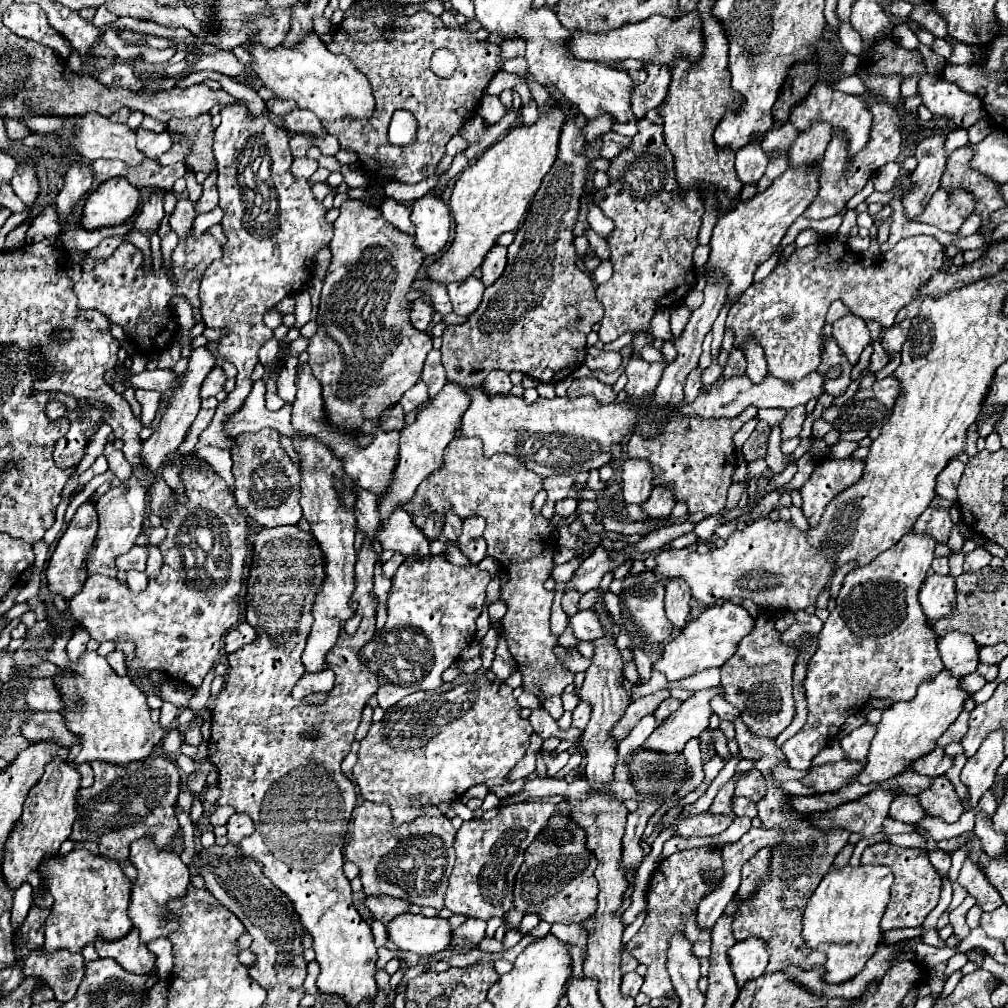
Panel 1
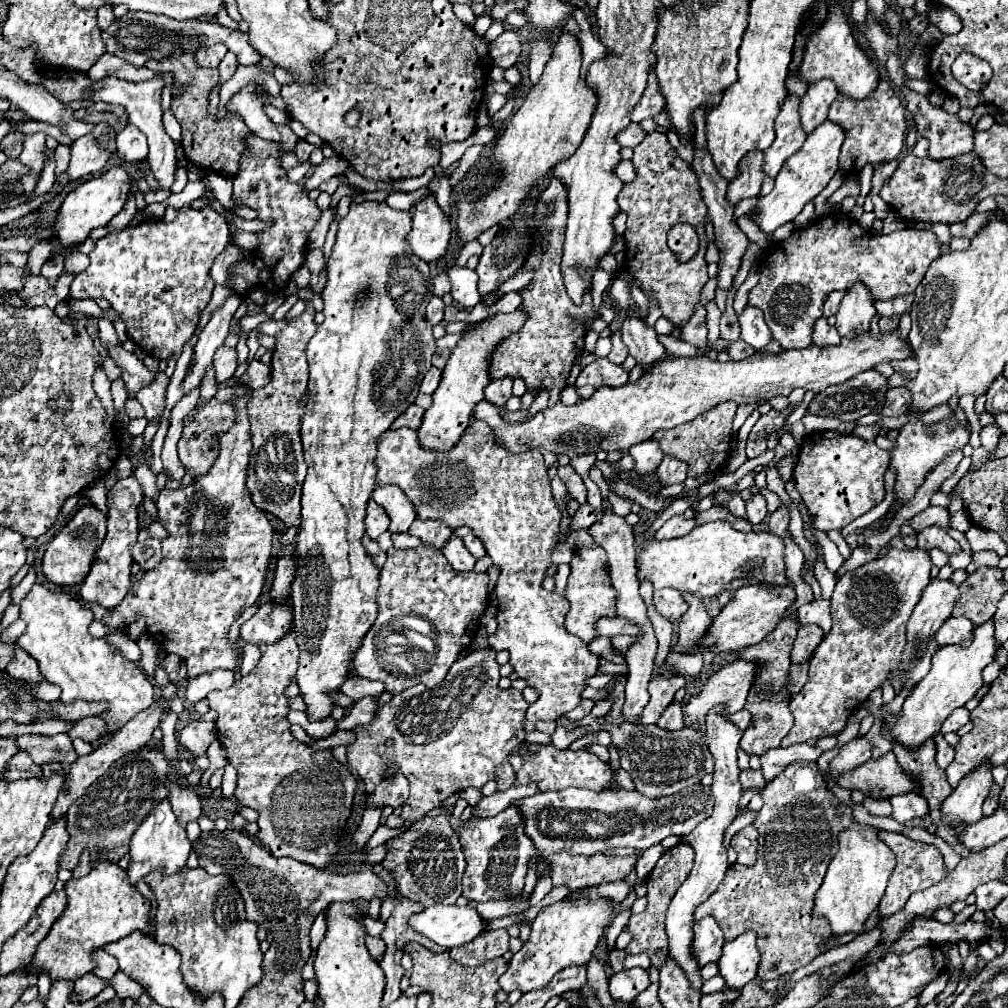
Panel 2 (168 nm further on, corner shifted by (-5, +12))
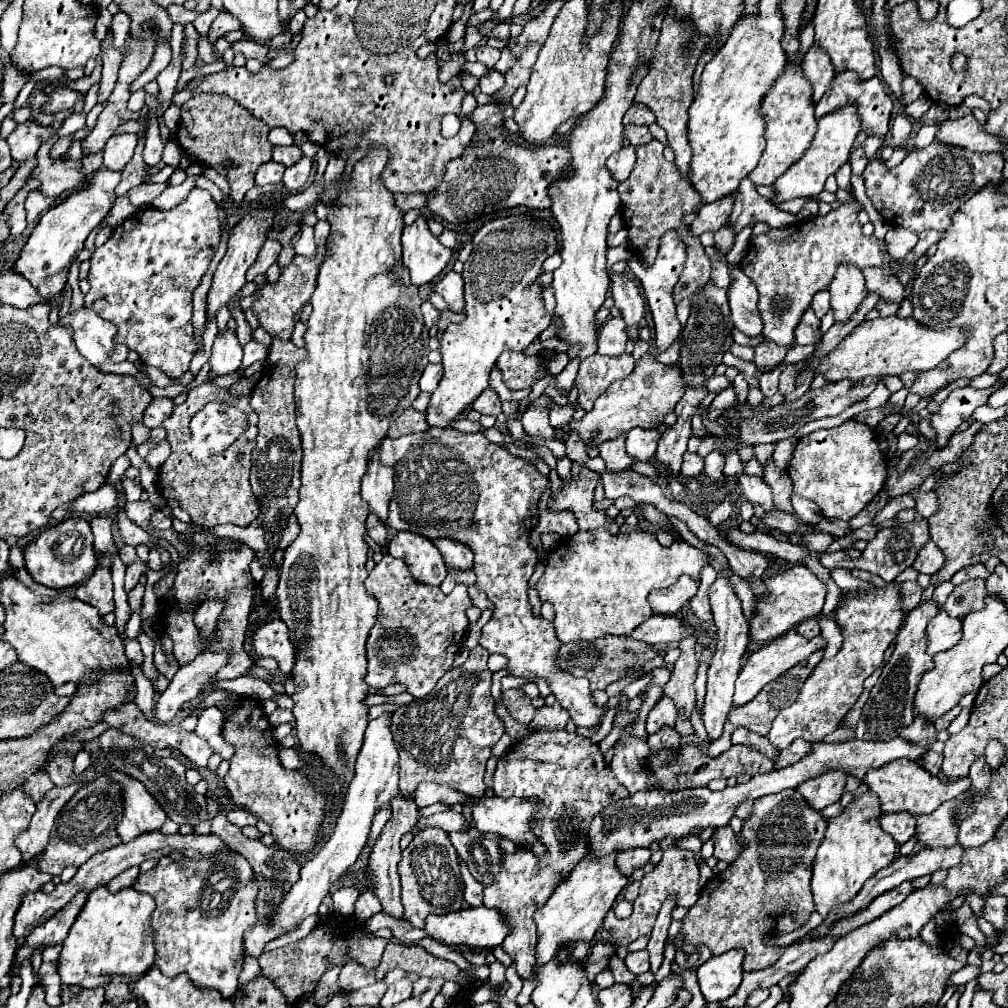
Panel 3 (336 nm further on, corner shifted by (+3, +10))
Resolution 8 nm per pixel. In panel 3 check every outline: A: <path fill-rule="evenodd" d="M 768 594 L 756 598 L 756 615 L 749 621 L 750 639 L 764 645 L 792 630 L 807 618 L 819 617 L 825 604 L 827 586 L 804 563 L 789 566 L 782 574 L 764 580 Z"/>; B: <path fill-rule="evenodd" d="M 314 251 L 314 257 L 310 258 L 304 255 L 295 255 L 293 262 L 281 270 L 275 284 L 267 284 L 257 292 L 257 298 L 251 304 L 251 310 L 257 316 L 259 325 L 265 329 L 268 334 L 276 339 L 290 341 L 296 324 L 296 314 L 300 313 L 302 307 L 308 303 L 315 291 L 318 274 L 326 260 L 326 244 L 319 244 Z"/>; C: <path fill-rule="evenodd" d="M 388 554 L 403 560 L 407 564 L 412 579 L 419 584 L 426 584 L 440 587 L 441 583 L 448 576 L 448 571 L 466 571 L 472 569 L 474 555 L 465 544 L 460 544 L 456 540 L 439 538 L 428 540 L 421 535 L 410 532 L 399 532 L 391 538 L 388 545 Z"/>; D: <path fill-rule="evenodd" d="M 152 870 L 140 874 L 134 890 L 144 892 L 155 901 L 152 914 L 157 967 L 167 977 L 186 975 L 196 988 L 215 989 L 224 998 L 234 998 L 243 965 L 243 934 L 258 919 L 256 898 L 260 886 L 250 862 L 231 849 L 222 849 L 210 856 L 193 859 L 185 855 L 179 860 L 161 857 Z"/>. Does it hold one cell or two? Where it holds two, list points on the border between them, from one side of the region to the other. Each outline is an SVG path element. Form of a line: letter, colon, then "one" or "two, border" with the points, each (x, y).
A: one
B: one
C: two, border (432, 540), (440, 556), (447, 571)
D: one

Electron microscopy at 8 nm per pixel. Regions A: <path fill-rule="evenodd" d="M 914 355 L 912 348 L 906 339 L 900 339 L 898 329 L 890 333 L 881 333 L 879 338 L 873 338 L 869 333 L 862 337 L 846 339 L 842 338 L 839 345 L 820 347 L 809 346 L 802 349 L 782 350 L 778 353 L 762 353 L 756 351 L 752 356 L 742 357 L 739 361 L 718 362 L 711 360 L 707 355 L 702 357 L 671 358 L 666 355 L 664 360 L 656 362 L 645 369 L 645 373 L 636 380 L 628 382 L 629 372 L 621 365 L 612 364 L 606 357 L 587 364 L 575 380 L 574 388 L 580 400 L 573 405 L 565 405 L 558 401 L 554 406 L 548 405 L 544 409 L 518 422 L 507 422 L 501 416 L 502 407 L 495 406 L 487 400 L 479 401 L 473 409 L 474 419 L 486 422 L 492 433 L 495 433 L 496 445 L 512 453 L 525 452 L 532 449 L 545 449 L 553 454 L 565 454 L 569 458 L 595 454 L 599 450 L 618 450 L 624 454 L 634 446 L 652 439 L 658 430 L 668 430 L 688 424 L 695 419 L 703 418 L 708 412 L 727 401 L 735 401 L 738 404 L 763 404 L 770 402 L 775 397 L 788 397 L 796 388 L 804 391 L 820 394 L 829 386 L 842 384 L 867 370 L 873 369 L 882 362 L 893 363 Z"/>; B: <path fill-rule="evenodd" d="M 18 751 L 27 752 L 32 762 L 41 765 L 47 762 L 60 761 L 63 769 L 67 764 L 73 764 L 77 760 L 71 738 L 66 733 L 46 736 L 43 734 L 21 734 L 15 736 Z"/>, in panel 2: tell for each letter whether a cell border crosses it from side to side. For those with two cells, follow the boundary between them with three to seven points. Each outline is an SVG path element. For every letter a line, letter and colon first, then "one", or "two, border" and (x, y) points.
A: two, border (628, 383), (617, 386), (601, 385), (588, 397), (580, 398)
B: one

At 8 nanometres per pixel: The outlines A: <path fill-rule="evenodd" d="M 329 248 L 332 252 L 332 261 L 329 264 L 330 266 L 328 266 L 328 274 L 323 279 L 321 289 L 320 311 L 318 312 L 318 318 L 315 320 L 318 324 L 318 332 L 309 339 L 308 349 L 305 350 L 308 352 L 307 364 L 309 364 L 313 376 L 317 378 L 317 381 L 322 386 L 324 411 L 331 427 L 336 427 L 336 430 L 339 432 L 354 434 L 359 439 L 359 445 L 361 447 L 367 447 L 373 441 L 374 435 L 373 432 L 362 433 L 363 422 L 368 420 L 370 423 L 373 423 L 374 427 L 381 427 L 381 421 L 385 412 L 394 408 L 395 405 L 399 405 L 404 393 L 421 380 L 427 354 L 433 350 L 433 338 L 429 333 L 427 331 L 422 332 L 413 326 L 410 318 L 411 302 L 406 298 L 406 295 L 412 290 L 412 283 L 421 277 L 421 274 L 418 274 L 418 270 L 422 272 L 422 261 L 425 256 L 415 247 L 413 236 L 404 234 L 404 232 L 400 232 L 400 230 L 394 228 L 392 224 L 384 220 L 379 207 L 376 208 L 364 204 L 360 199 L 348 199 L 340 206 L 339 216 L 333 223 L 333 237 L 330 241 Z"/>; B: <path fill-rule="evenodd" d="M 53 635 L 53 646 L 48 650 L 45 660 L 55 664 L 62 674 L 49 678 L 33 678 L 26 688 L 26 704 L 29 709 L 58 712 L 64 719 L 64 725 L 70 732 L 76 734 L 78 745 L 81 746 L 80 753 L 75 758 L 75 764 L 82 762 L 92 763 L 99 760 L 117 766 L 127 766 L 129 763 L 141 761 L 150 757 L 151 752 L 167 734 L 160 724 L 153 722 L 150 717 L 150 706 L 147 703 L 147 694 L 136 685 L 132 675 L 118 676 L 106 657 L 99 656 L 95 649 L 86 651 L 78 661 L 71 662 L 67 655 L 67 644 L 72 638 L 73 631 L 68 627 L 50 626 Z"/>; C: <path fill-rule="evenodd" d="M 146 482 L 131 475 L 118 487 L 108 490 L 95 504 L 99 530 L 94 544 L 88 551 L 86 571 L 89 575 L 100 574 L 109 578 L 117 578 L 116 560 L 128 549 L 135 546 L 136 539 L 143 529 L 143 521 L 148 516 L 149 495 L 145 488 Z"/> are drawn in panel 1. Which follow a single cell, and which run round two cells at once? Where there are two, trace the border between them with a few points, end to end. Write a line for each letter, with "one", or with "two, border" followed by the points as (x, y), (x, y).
A: one
B: two, border (53, 678), (53, 682), (61, 697), (61, 712)
C: one

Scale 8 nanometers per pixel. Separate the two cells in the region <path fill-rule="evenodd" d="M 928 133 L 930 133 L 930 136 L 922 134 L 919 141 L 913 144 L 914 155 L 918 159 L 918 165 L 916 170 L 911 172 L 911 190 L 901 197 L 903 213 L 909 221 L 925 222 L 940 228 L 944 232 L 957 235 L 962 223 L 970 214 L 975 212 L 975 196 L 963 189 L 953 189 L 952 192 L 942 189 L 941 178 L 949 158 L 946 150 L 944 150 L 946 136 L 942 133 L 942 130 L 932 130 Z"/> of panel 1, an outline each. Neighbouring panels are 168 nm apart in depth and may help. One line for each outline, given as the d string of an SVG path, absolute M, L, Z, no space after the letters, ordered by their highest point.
M942 130L928 133L930 136L922 134L919 141L913 144L918 165L916 170L911 172L911 190L901 197L903 213L909 221L915 221L915 218L922 215L932 194L941 187L941 178L949 158L944 150L946 136Z
M942 187L936 189L916 222L925 222L944 232L957 235L962 223L975 212L975 196L963 189L948 192Z

